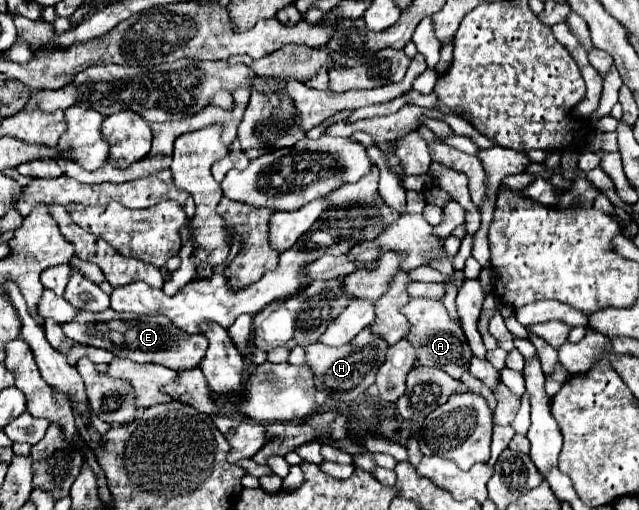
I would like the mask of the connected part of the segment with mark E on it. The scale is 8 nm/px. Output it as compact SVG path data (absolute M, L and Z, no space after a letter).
M112 309L102 313L78 311L70 323L62 325L62 331L76 343L100 347L118 357L130 357L136 363L160 363L174 371L182 371L182 367L198 367L208 347L208 341L202 335L186 335L184 331L178 331L178 327L174 327L166 317L116 313Z

